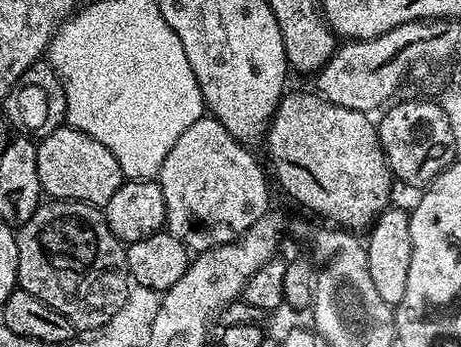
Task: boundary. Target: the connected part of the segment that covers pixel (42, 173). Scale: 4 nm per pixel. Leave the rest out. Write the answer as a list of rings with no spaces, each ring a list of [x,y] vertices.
[[[62,126],[44,133],[37,145],[37,165],[42,193],[54,200],[78,200],[103,206],[123,183],[115,154],[103,142],[95,142],[91,134],[83,134],[78,128]]]

